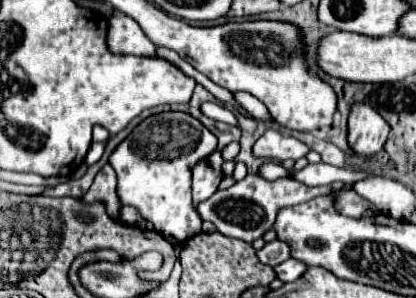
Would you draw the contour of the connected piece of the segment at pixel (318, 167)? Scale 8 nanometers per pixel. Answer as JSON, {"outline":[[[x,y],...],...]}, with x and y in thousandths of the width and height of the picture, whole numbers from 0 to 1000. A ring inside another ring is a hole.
{"outline":[[[767,544],[767,550],[738,550],[728,570],[719,570],[709,584],[709,597],[728,617],[743,617],[743,624],[772,624],[772,617],[800,617],[800,611],[829,611],[829,617],[844,617],[844,611],[858,611],[868,597],[882,597],[887,584],[877,577],[853,577],[853,570],[825,570],[825,564],[805,564],[805,557],[791,557],[781,544]]]}

